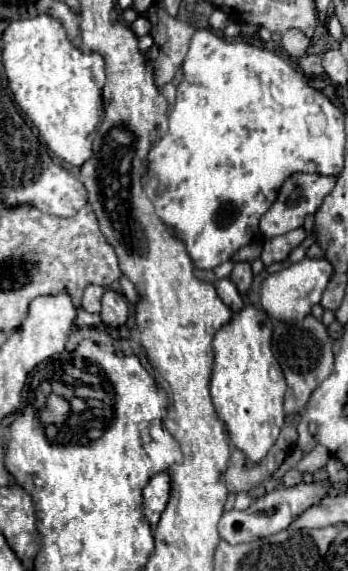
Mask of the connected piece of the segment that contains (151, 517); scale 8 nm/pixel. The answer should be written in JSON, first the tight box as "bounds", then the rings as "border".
{"bounds":[143,471,170,529],"border":[[[166,471],[154,475],[143,489],[143,512],[152,529],[156,527],[156,523],[168,503],[168,497],[170,497],[168,493],[170,493],[170,477]]]}

